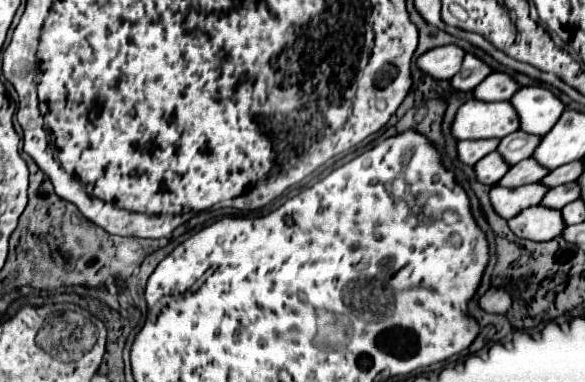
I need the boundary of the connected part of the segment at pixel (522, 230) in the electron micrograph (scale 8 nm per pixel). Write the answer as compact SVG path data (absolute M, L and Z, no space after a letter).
M544 205L524 209L514 219L510 219L508 225L518 237L530 241L552 241L566 229L562 211Z

